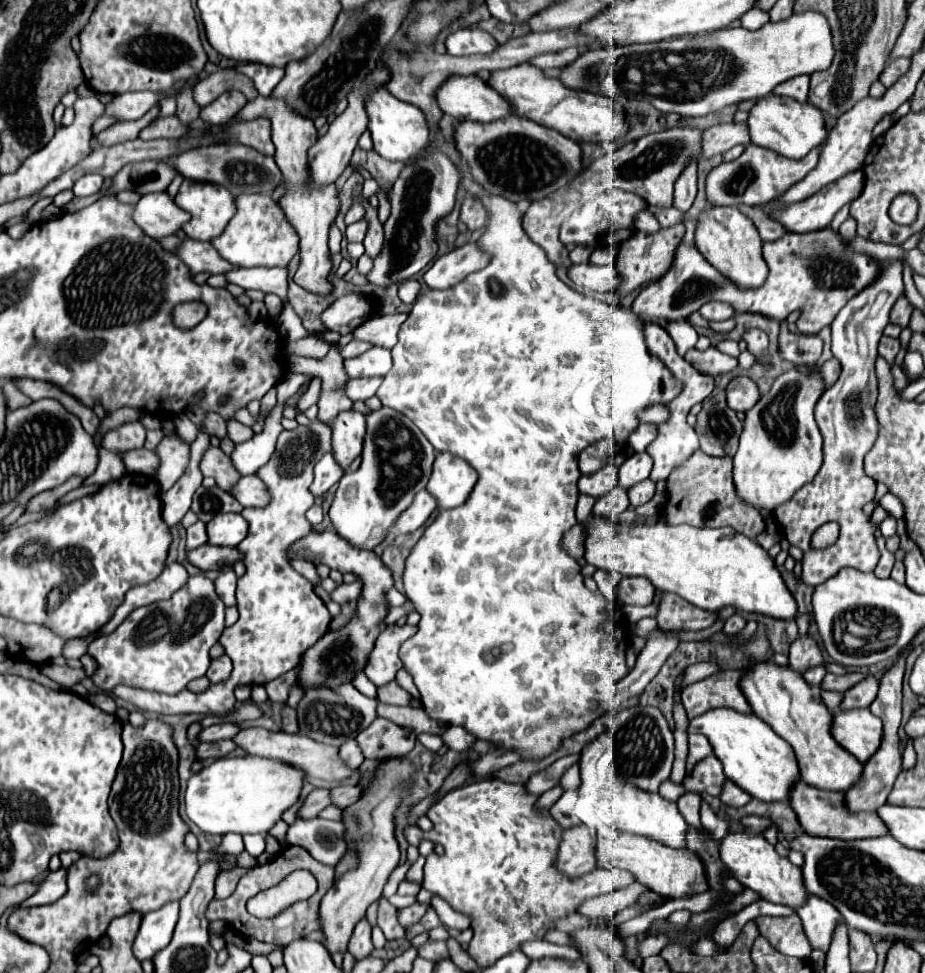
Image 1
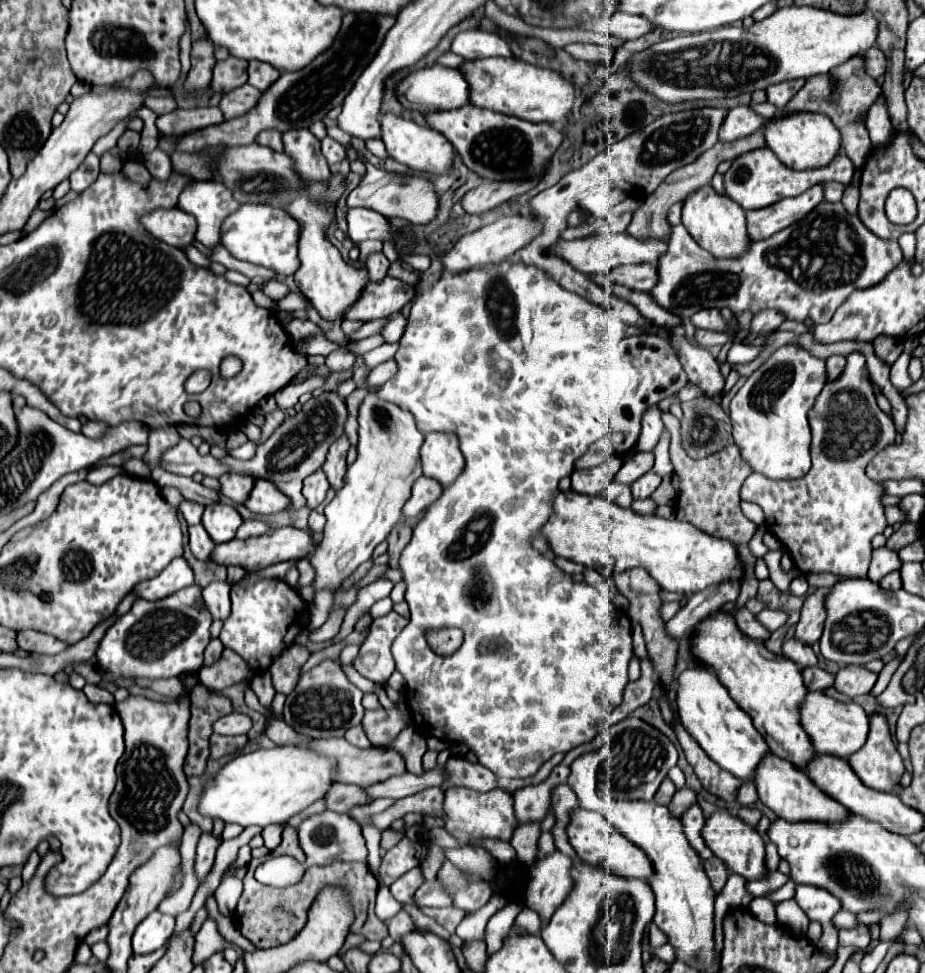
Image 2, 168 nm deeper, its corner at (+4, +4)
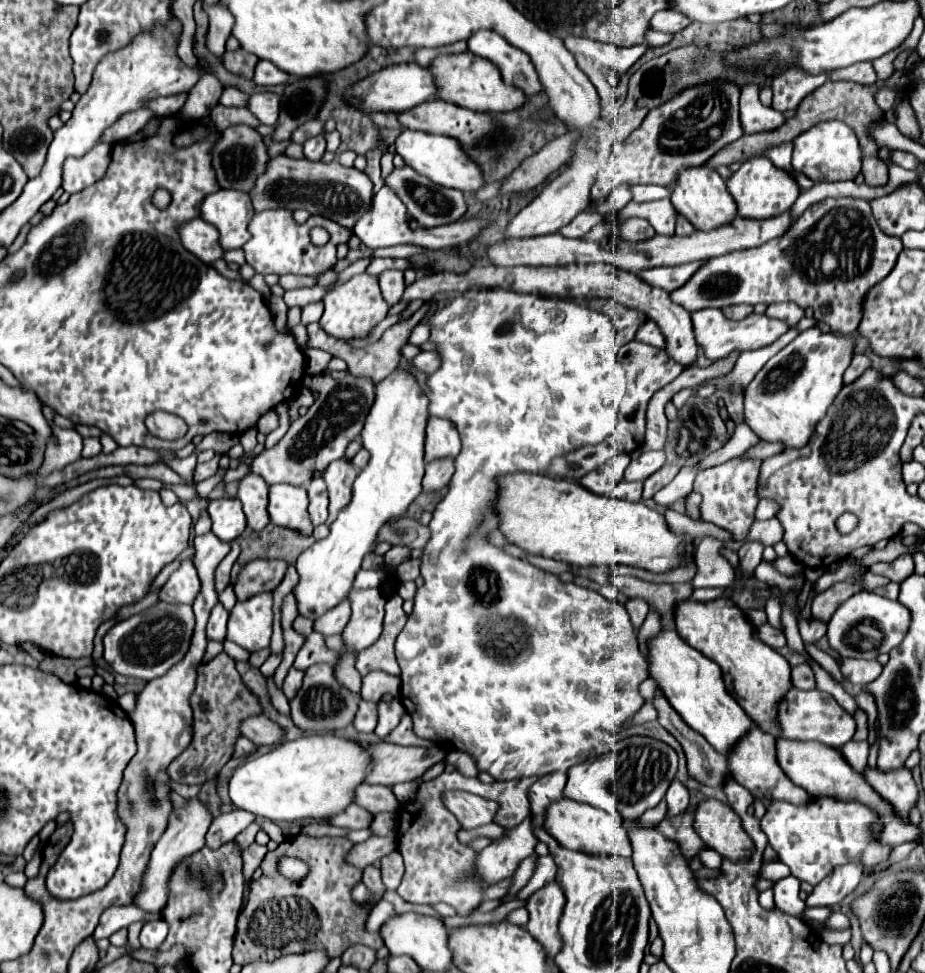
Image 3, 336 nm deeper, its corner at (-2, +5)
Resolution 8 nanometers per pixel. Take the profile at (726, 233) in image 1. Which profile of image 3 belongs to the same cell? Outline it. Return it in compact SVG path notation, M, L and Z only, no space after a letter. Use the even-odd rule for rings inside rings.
M692 166L682 168L676 174L676 182L670 196L674 208L684 214L698 230L712 230L722 224L728 224L736 216L736 202L730 196L726 182L720 178L720 174L714 168L708 166Z

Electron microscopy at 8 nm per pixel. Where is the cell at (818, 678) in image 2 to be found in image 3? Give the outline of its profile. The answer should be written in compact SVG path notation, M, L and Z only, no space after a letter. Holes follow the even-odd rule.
M806 662L792 668L792 686L798 690L814 690L816 688L814 672Z

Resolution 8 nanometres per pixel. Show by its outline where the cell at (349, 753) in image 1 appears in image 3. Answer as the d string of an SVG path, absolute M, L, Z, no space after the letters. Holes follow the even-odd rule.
M360 702L360 708L356 712L356 720L354 720L354 728L358 732L374 732L376 722L378 722L378 712L376 712L376 702Z

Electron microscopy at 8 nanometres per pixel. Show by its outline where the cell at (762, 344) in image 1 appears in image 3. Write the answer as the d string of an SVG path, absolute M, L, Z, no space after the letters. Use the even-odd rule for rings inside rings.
M770 304L766 314L770 318L778 318L784 320L788 326L796 326L800 322L800 318L804 316L804 310L796 304Z

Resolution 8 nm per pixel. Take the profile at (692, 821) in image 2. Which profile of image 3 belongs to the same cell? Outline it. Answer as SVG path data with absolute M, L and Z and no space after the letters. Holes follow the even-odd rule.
M708 848L700 852L700 860L706 868L720 868L720 864L722 864L722 856L714 850L708 850Z

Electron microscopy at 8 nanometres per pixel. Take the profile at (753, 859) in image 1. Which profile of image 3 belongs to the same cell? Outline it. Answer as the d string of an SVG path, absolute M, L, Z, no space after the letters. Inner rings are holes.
M720 800L700 802L692 826L708 848L732 862L746 860L754 850L750 836L740 824L740 816Z

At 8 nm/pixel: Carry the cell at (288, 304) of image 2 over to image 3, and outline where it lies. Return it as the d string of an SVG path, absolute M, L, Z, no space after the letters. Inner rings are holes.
M316 302L316 304L308 304L302 308L302 316L304 318L310 318L310 322L318 322L320 316L322 316L322 308L324 304L322 302Z

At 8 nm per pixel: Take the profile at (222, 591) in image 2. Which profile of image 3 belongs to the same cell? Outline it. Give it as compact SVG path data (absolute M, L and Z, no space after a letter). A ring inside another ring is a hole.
M216 604L210 614L210 620L208 620L206 638L222 642L226 638L226 622L228 622L228 612L224 610L222 604Z

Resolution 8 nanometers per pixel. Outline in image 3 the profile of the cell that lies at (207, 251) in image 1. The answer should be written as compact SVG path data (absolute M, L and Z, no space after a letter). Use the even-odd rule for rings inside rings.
M288 274L288 276L280 276L280 286L284 290L294 290L294 288L302 288L302 286L316 286L316 276L294 276L294 274Z

